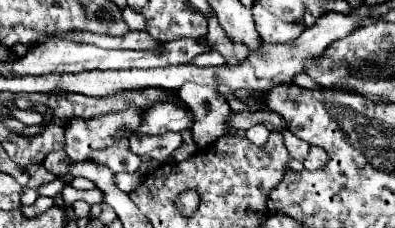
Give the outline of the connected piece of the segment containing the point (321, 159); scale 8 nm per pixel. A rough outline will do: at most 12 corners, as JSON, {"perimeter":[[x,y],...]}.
{"perimeter":[[319,146],[303,164],[307,170],[321,170],[327,162],[327,152]]}

